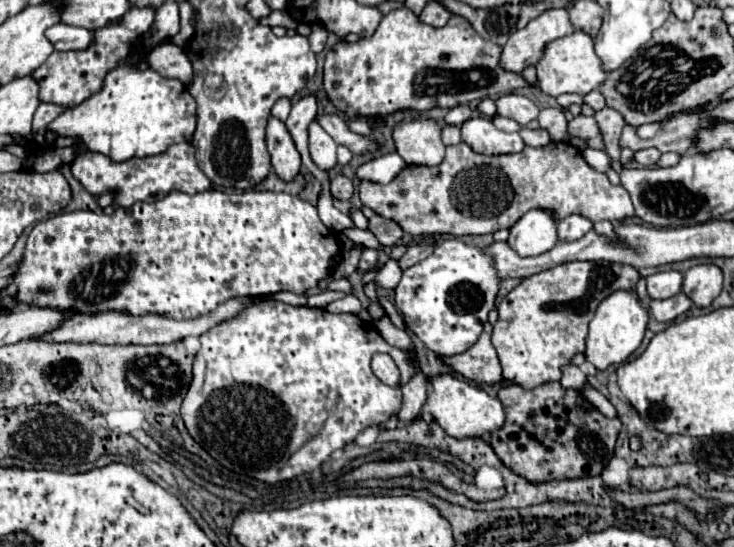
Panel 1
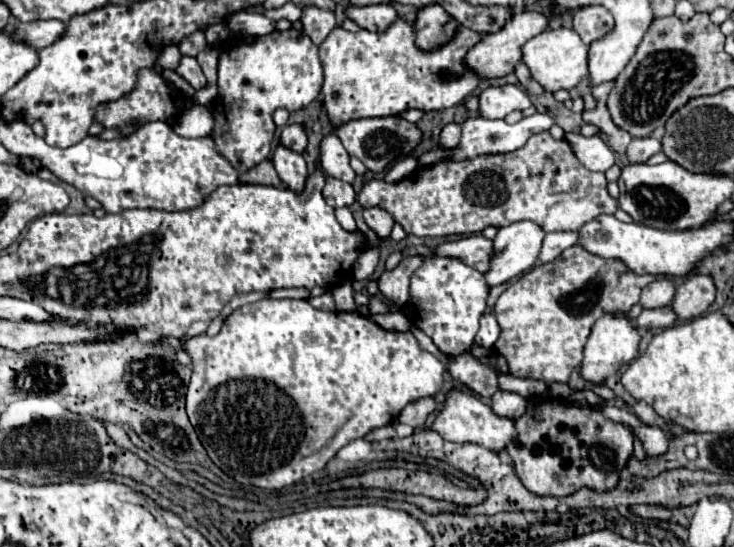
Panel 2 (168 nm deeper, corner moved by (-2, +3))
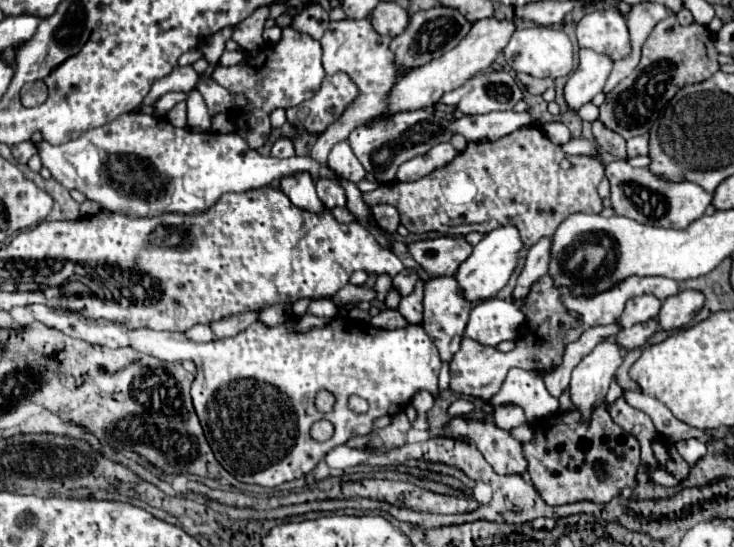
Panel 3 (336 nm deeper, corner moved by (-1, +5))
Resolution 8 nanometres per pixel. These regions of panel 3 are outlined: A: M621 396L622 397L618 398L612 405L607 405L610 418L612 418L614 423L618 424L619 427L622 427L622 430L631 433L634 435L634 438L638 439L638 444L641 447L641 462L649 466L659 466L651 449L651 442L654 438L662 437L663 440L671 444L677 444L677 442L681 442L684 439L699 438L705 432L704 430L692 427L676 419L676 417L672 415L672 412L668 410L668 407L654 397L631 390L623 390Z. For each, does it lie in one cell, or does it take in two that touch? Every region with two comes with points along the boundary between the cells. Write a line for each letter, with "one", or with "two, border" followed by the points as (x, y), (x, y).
A: two, border (622, 397), (649, 417), (660, 436)

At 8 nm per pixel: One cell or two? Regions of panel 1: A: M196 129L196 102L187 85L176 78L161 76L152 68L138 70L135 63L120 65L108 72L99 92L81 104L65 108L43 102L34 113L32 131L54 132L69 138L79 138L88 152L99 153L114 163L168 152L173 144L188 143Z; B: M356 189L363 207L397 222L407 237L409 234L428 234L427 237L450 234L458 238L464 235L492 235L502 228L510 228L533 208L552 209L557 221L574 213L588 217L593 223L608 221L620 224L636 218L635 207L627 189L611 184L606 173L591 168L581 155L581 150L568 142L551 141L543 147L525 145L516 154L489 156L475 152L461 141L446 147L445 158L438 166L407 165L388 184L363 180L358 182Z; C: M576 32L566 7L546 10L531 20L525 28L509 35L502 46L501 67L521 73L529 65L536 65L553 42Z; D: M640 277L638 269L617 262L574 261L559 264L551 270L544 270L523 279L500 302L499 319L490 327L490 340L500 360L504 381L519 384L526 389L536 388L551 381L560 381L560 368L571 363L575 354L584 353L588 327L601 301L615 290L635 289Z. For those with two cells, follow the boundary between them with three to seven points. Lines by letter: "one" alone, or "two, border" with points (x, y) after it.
A: two, border (67, 109), (58, 115), (46, 127), (45, 131)
B: one
C: one
D: one

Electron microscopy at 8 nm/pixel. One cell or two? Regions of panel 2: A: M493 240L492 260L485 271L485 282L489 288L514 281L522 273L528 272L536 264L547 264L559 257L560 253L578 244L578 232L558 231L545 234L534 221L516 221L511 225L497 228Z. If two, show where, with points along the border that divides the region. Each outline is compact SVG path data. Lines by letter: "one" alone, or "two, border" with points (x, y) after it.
A: two, border (546, 234), (539, 245), (538, 263)

